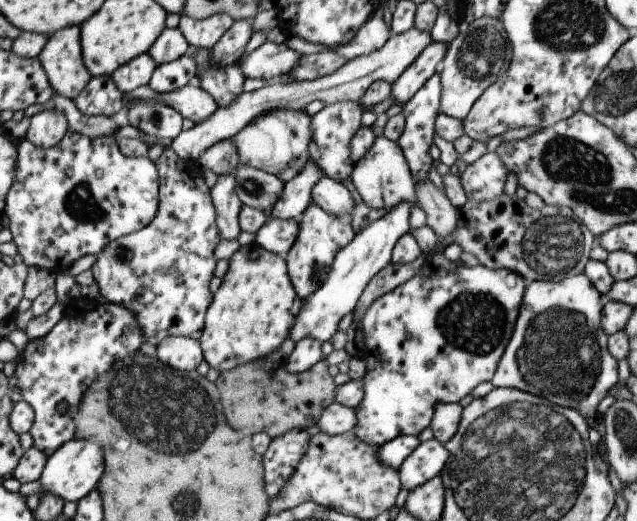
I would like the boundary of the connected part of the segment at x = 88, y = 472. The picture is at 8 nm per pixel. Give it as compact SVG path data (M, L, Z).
M73 437L71 440L64 442L52 455L46 457L44 467L38 478L41 486L40 492L59 496L63 502L77 503L84 498L89 492L92 492L97 486L99 476L103 474L103 454L101 446L89 440L78 439Z

